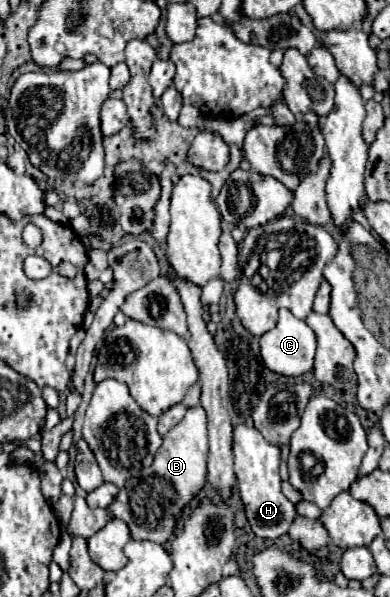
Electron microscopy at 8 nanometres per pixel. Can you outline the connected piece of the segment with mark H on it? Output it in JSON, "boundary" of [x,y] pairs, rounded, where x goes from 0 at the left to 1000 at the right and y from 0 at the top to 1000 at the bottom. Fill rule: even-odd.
{"boundary":[[[605,714],[600,717],[600,791],[610,801],[610,821],[615,834],[626,841],[631,868],[641,874],[641,884],[656,898],[682,905],[708,905],[728,894],[738,894],[744,878],[759,868],[759,848],[723,827],[718,817],[718,750],[682,740],[677,730],[641,714]]]}

